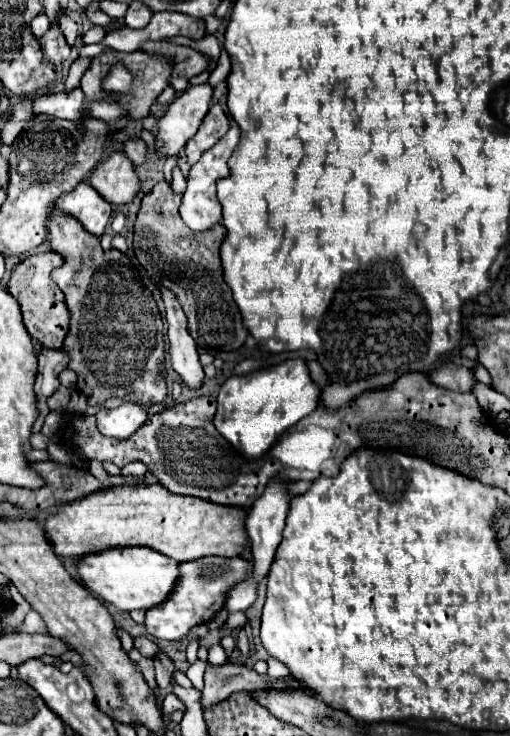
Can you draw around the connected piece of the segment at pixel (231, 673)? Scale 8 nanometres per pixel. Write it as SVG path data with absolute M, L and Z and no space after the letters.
M200 646L197 656L207 664L207 680L201 696L201 708L211 708L213 704L219 704L233 692L253 692L261 688L279 688L283 690L285 686L301 688L299 682L295 680L281 680L281 678L269 678L269 676L259 676L253 668L241 666L241 664L211 664L207 661L208 649Z

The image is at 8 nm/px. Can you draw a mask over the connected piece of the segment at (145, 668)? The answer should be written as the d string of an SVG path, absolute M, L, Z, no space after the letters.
M135 648L129 652L129 658L131 658L131 662L135 662L135 666L141 670L141 674L143 674L143 678L145 678L145 682L147 682L147 686L151 688L151 690L155 690L157 688L157 684L155 684L155 672L153 672L153 660L151 658L143 658Z

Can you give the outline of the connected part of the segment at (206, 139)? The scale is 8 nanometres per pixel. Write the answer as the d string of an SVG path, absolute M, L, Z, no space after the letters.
M213 104L211 110L209 110L209 114L203 120L199 132L185 144L187 162L195 164L205 150L209 150L211 146L215 146L217 140L221 136L225 136L227 130L229 130L229 120L227 120L223 108L219 104Z

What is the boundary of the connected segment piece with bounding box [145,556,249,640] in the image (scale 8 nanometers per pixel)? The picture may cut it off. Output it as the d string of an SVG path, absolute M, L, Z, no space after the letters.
M205 556L179 564L179 584L175 592L159 604L159 608L149 608L145 616L147 632L159 640L181 640L193 626L205 624L215 618L215 614L227 602L231 588L241 584L249 576L249 562L243 558L219 558Z

